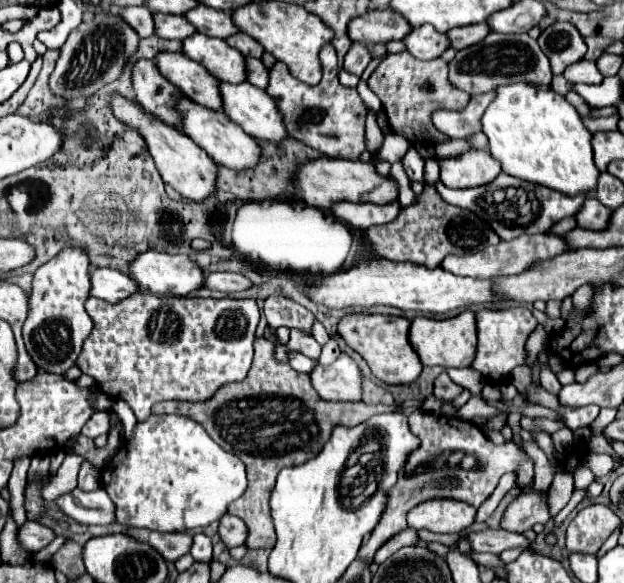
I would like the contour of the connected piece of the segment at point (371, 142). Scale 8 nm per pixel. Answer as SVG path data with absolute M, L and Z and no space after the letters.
M368 110L368 118L366 118L366 148L370 154L374 154L384 142L384 132L380 130L378 122L374 120L372 112Z

